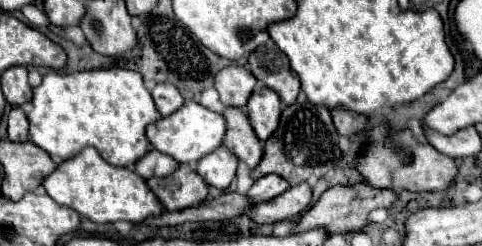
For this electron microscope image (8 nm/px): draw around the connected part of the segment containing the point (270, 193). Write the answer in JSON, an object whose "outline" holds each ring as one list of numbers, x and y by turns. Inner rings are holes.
{"outline":[[267,174,253,182,253,186,247,190,247,198,255,200,255,202,271,200,271,198,283,194,287,188,289,188,289,184,283,178,279,178,277,174]]}

